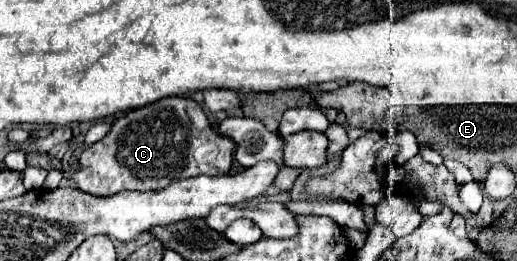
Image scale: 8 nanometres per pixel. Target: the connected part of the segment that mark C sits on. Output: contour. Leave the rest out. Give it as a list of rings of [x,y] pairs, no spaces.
[[[163,98],[157,100],[145,108],[131,110],[117,118],[109,130],[109,134],[89,146],[81,158],[79,158],[79,172],[73,174],[73,180],[79,190],[91,194],[91,196],[113,196],[123,190],[163,190],[165,184],[191,178],[197,174],[207,176],[219,176],[227,174],[233,164],[235,154],[235,142],[227,136],[217,134],[211,126],[207,116],[203,114],[201,106],[189,98]]]

